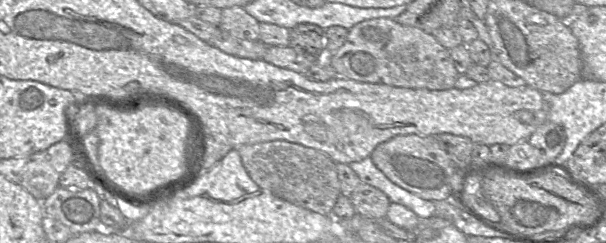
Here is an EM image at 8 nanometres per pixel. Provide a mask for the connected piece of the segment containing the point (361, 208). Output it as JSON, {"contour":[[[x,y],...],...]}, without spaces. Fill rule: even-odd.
{"contour":[[[364,182],[355,188],[350,199],[356,214],[373,219],[386,217],[391,204],[389,197],[383,191]]]}

